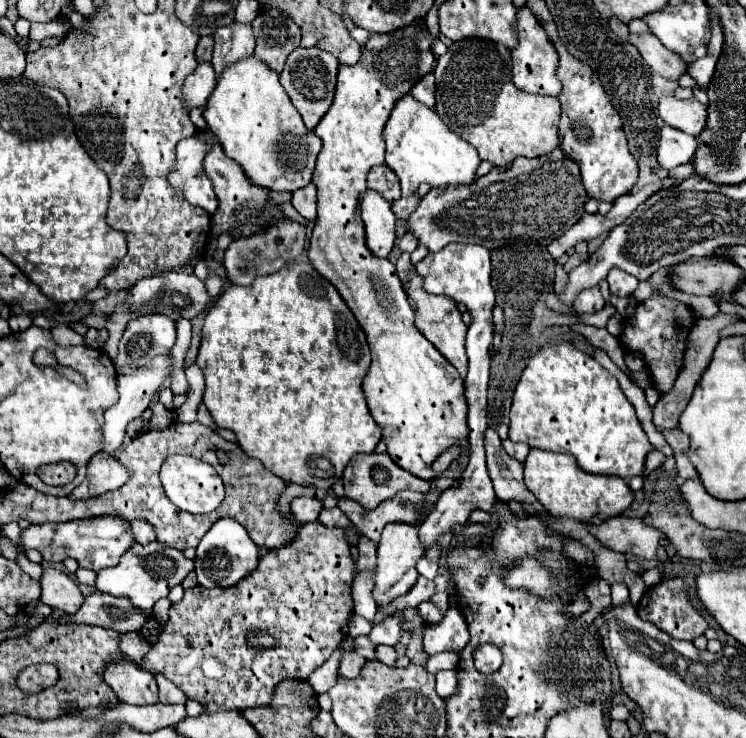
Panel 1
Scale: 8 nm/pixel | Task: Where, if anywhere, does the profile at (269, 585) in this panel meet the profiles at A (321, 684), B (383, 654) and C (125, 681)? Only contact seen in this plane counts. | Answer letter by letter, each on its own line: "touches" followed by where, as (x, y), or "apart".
A: touches (328, 658)
B: apart
C: touches (144, 669)

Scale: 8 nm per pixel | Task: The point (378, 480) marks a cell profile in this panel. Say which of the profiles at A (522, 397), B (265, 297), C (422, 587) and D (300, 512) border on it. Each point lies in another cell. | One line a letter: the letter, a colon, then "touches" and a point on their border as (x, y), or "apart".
A: apart
B: touches (352, 457)
C: apart
D: apart

